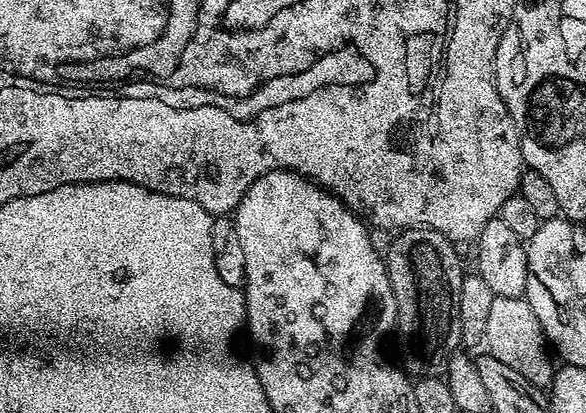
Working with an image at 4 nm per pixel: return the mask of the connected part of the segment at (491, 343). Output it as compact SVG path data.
M497 295L493 306L489 308L489 321L487 322L487 334L485 336L486 350L497 361L505 361L512 369L521 373L525 381L544 389L550 388L555 371L547 360L549 344L547 335L541 329L541 321L537 321L537 313L528 305L526 298L501 297Z

